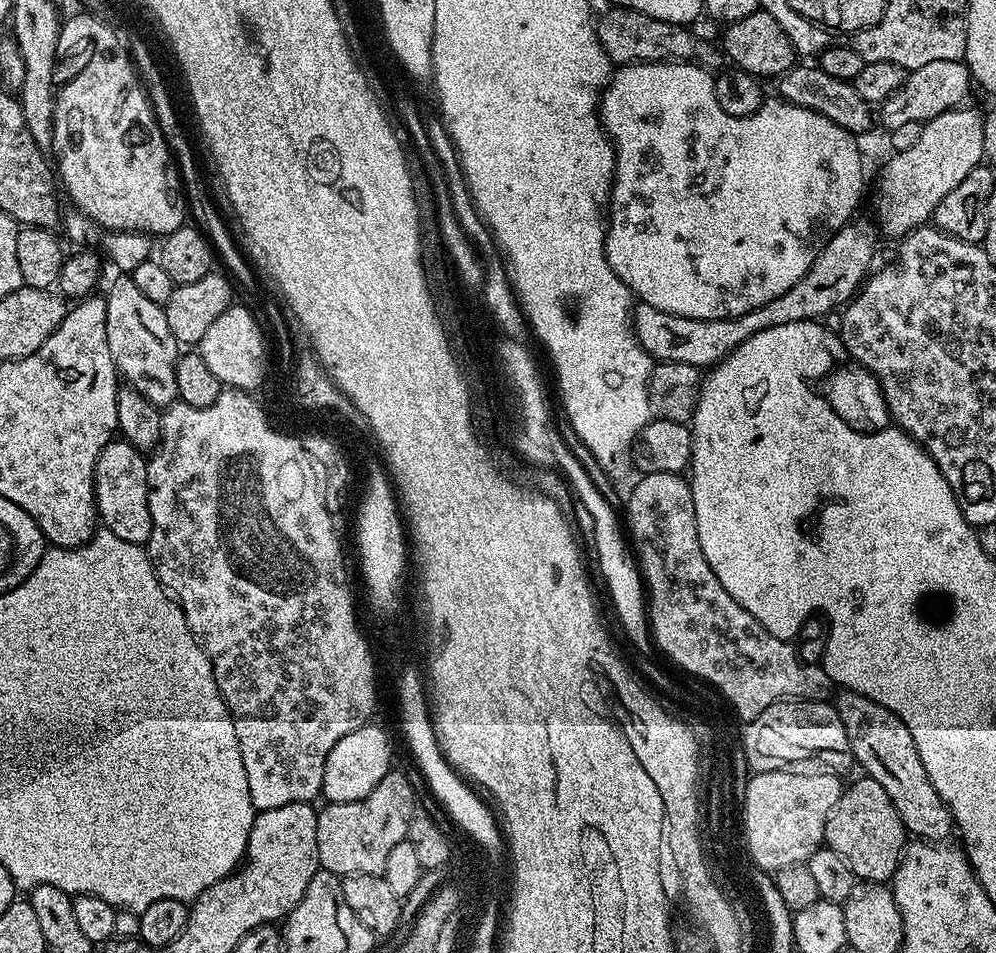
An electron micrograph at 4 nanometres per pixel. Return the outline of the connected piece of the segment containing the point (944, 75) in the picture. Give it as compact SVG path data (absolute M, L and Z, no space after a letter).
M961 61L930 62L927 66L913 68L907 73L899 90L886 103L879 105L879 123L881 120L885 129L891 130L911 120L930 121L946 110L961 107L967 101L964 99L971 88L974 88L972 74L968 71L967 64Z

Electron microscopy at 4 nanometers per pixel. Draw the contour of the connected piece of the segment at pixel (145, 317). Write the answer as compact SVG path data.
M120 274L114 279L104 297L107 302L107 345L117 373L156 407L165 408L175 403L180 345L170 333L163 305L143 296L128 274Z

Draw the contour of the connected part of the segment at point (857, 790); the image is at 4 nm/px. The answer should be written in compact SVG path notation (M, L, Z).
M864 774L861 777L841 791L840 801L828 815L824 844L840 855L850 870L854 870L857 881L884 884L896 873L910 836L898 810L894 810L894 802L890 802L890 794L886 794L871 776Z

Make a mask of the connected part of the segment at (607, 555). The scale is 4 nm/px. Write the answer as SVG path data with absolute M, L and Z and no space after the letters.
M568 444L562 448L556 448L555 467L561 473L568 468L562 476L565 481L572 483L572 488L576 491L581 506L588 511L588 516L592 519L592 540L596 543L596 560L600 563L600 572L604 575L608 596L612 599L613 606L616 607L616 616L620 619L625 634L632 639L633 646L644 648L650 644L650 613L646 607L646 585L642 579L642 573L630 551L621 517L620 520L616 517L611 502L596 489L595 482L588 477L587 470L580 465L579 458L572 452L573 449Z

